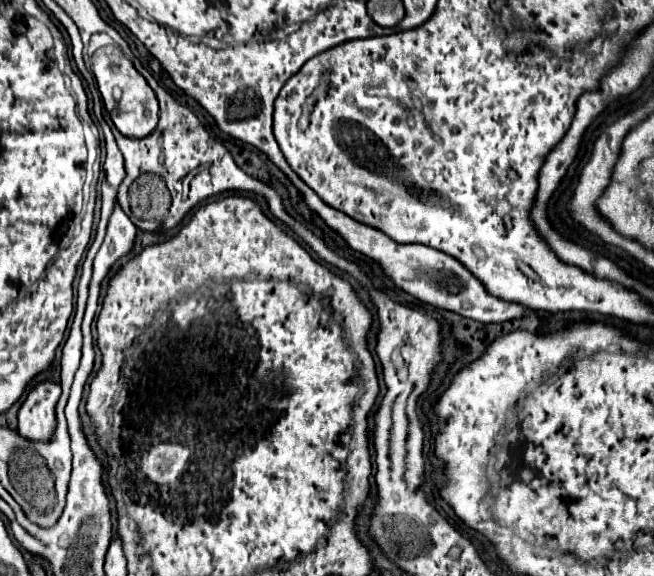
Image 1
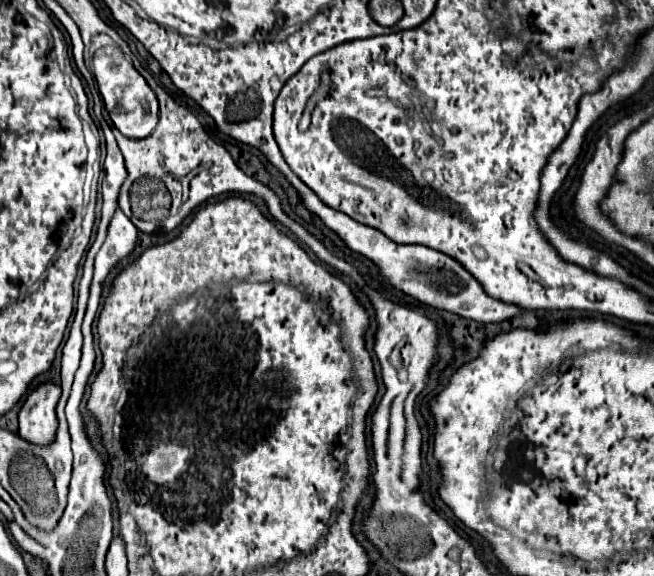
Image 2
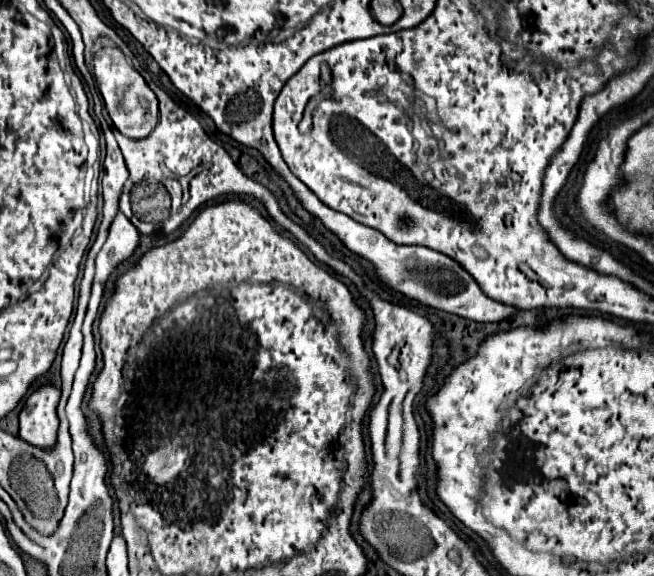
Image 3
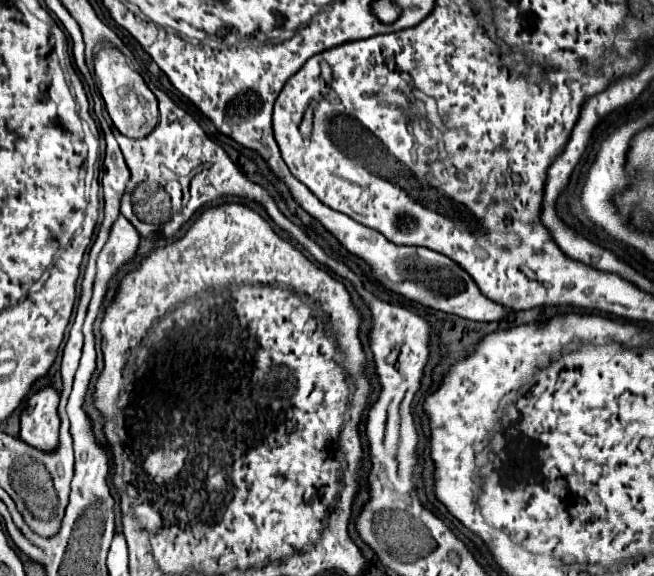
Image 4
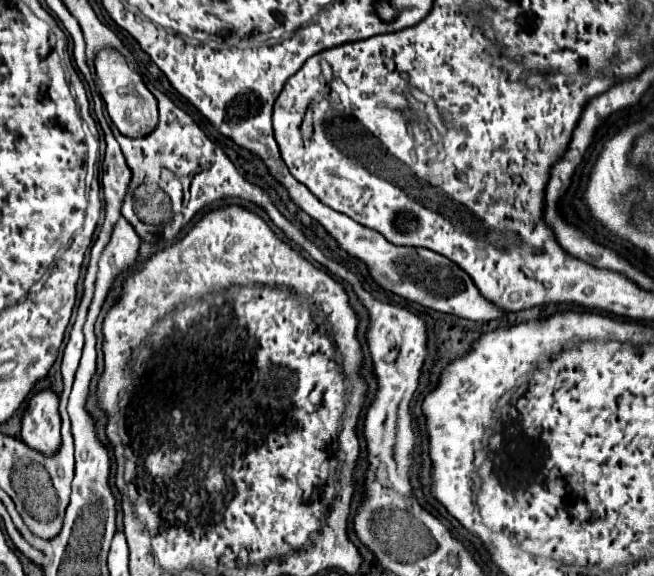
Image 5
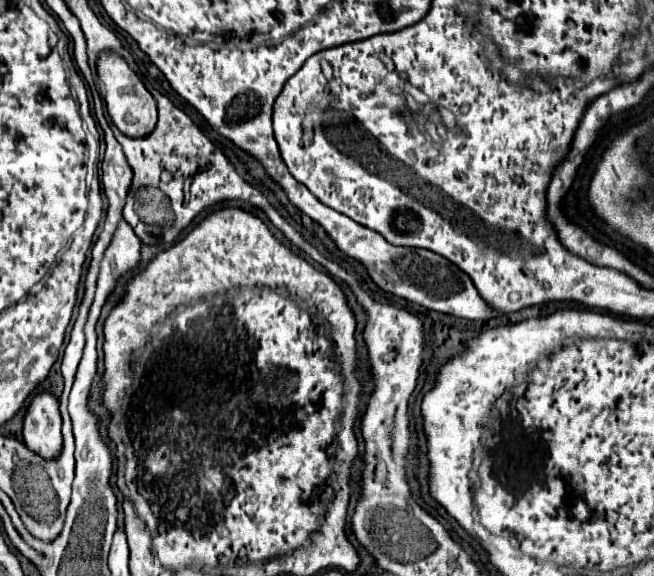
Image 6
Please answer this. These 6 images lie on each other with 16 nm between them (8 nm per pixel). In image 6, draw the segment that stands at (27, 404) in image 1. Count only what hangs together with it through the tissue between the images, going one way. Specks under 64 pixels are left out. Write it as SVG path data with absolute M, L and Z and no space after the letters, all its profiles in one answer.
M52 392L36 394L22 422L24 444L44 458L54 458L60 454L62 444L60 428L62 418L58 412L58 398Z

